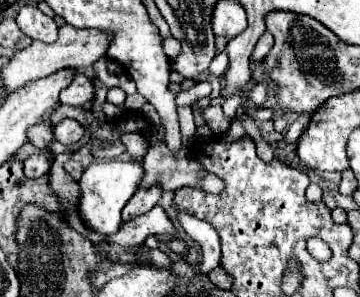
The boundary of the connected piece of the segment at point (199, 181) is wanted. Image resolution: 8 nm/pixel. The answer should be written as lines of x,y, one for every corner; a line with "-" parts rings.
156,143
148,149
142,163
146,175
140,187
146,187
148,183
160,183
164,191
194,187
214,195
222,193
226,187
224,181
218,179
218,175
208,173
186,147
182,147
178,153
172,153
164,143

